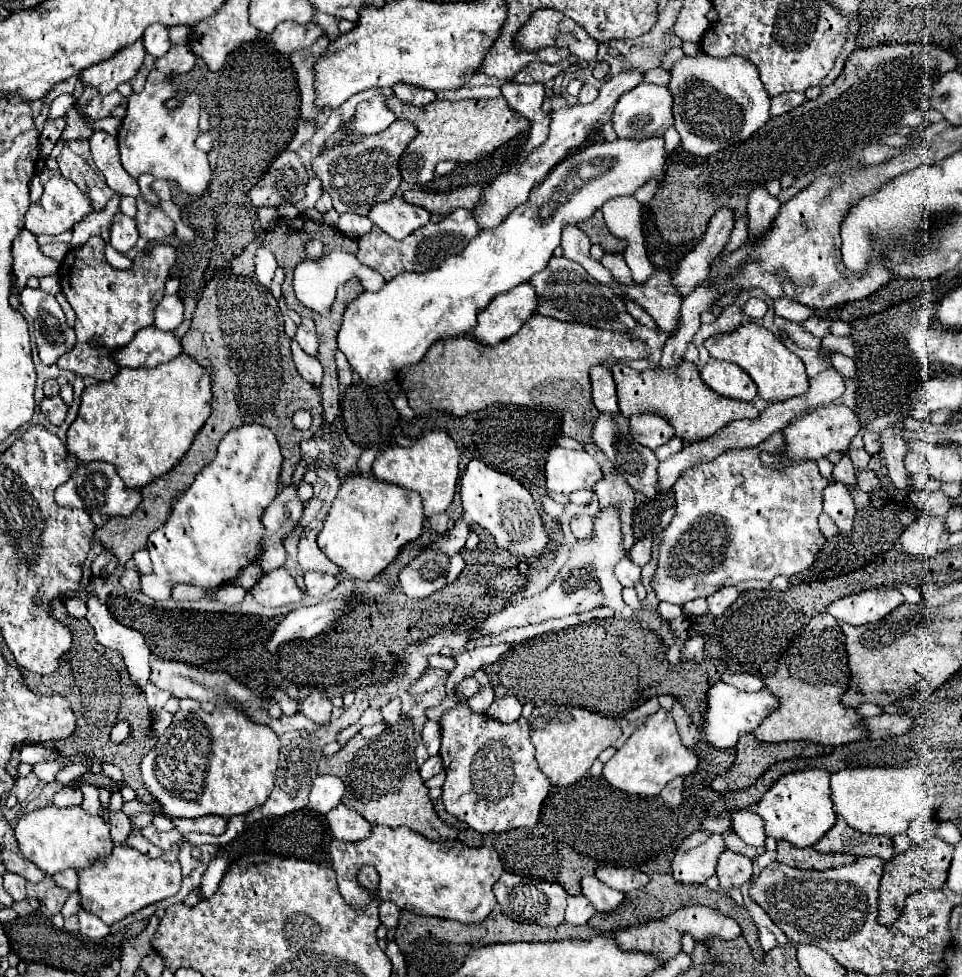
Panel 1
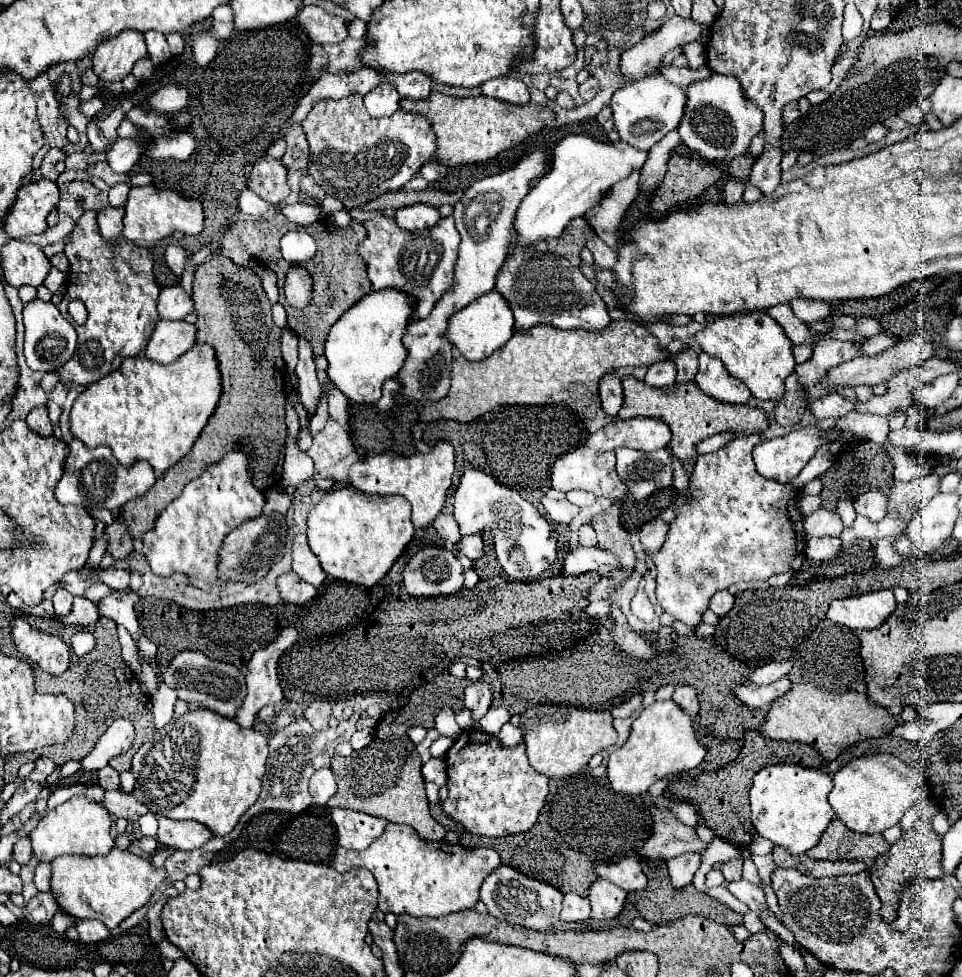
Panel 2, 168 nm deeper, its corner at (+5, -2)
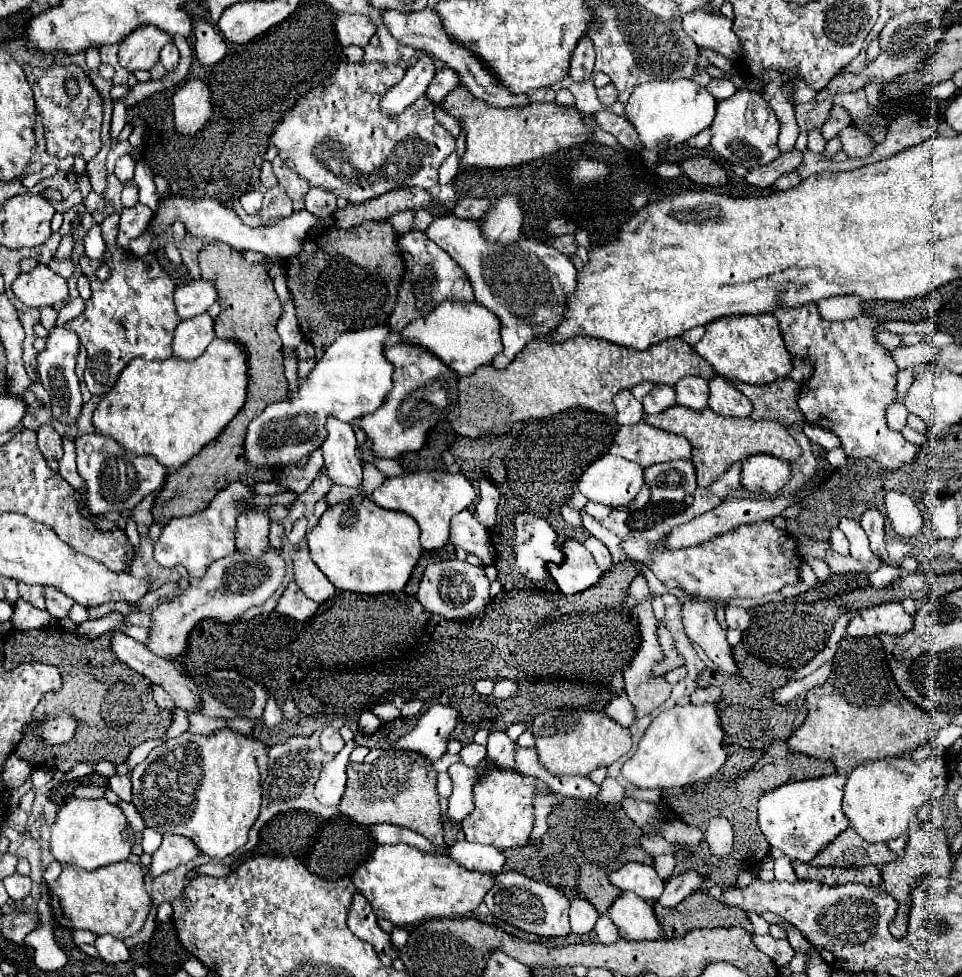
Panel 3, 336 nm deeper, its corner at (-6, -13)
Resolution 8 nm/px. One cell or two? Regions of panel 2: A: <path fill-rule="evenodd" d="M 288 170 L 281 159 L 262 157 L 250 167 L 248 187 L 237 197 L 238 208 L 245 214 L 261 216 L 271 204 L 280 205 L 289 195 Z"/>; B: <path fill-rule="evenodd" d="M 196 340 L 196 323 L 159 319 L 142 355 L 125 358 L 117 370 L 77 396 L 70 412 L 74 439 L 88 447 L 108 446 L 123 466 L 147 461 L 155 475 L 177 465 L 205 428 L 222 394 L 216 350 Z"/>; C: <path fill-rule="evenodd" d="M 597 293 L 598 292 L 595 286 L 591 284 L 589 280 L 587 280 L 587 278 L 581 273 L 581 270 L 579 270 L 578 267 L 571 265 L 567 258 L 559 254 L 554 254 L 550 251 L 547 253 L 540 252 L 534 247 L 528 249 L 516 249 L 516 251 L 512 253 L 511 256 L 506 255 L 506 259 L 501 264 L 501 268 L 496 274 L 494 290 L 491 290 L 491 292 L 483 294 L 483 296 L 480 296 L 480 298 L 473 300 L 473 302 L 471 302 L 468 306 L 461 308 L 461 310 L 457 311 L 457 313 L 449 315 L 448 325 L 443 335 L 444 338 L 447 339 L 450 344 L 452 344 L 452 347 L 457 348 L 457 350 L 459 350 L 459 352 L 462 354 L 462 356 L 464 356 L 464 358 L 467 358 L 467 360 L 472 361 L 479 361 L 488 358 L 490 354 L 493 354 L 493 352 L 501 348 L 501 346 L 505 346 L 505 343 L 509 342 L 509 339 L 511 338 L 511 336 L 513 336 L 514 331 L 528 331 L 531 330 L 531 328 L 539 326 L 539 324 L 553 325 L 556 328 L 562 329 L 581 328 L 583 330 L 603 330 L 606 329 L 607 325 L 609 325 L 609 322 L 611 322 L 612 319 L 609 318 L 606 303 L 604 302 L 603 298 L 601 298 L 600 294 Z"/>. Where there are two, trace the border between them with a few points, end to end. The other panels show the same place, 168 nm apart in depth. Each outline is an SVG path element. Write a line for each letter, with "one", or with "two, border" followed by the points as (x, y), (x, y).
A: two, border (248, 187), (259, 196), (270, 204)
B: two, border (196, 343), (169, 363), (161, 363), (142, 355)
C: two, border (495, 288), (513, 312), (513, 331)

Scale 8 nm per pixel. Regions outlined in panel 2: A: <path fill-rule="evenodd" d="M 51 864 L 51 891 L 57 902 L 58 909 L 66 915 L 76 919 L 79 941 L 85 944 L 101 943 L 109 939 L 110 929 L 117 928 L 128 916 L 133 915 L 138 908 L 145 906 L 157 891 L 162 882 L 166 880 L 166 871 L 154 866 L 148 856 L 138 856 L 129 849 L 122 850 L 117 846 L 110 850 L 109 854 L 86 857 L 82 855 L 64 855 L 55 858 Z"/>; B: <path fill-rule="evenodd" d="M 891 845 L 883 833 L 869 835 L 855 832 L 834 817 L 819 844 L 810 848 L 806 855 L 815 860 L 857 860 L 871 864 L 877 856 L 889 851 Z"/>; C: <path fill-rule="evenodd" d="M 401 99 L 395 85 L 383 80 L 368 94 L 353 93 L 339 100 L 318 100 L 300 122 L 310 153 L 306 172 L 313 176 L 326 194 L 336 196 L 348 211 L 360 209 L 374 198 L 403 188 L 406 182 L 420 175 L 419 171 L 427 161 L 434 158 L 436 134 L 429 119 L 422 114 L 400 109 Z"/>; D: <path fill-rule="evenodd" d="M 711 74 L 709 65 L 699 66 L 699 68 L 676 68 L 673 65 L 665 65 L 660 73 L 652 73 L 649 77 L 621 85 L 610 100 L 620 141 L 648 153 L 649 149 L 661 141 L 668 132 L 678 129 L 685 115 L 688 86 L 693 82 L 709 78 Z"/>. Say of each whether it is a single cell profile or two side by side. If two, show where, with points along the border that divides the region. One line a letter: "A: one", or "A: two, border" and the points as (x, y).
A: two, border (76, 919), (96, 918), (109, 929)
B: one
C: two, border (364, 95), (364, 107), (373, 117), (389, 115), (397, 108), (399, 109)
D: two, border (659, 73), (668, 81), (685, 89)

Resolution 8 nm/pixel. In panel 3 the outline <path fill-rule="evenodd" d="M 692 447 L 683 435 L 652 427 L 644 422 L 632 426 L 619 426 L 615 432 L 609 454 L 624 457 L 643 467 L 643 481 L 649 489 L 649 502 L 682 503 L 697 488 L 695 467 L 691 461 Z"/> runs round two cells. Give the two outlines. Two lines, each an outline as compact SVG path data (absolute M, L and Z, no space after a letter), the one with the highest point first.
M644 422L619 426L609 454L624 457L643 468L658 463L691 459L690 441L683 435L652 427Z
M691 459L658 463L643 468L643 481L649 489L649 502L682 503L697 488L695 467Z

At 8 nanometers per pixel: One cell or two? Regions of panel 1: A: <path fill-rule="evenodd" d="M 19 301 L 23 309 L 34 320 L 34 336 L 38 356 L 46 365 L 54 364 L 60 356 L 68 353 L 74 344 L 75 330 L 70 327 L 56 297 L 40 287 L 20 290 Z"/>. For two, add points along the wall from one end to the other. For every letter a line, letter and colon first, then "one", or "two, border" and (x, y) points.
A: one

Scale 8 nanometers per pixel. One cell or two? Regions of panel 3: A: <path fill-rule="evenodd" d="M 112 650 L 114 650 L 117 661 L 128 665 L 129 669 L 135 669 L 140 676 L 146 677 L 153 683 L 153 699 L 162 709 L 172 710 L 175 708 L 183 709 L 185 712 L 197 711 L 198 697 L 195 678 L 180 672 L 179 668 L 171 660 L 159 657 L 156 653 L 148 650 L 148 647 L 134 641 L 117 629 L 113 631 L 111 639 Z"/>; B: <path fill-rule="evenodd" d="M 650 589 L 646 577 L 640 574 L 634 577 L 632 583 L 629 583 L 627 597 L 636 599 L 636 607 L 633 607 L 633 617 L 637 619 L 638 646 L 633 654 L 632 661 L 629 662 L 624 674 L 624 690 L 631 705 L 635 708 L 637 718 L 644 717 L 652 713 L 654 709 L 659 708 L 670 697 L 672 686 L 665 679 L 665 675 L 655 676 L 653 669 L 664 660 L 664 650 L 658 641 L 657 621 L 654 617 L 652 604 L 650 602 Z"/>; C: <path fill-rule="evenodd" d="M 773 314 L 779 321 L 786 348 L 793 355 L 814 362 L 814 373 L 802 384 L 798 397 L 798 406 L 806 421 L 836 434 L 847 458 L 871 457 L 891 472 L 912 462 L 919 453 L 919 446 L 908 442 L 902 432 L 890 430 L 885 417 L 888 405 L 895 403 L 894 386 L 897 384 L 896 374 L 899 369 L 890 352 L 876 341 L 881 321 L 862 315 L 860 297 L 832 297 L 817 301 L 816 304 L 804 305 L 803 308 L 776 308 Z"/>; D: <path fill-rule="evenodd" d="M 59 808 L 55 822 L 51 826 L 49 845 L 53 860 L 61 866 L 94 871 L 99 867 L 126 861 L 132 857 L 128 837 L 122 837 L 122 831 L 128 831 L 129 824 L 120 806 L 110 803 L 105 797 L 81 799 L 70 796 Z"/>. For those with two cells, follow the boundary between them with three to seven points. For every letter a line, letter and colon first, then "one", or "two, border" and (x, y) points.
A: two, border (153, 684), (159, 685), (171, 697), (174, 706)
B: one
C: two, border (815, 304), (817, 311), (826, 320), (841, 321), (861, 315)
D: one

